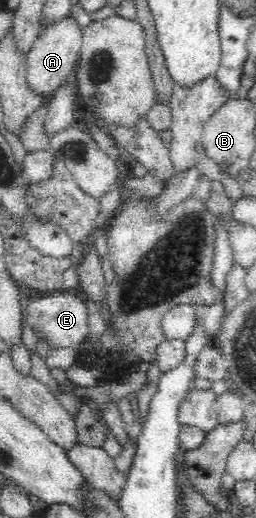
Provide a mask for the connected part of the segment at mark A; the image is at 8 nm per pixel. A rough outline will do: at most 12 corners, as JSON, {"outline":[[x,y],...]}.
{"outline":[[72,16],[45,28],[26,53],[26,78],[50,96],[73,74],[83,28]]}

